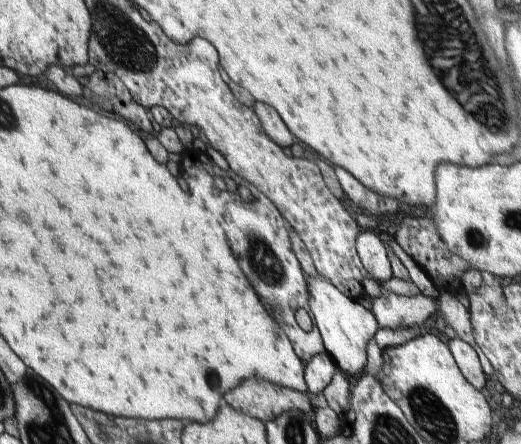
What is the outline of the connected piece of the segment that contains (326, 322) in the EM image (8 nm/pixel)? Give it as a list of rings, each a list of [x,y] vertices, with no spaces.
[[[317,273],[316,277],[310,277],[308,274],[307,289],[310,291],[307,317],[310,322],[316,323],[320,334],[323,335],[326,352],[333,362],[336,362],[338,369],[360,377],[367,366],[367,346],[380,326],[377,318],[363,303],[344,294],[330,278],[324,278],[322,274]]]

